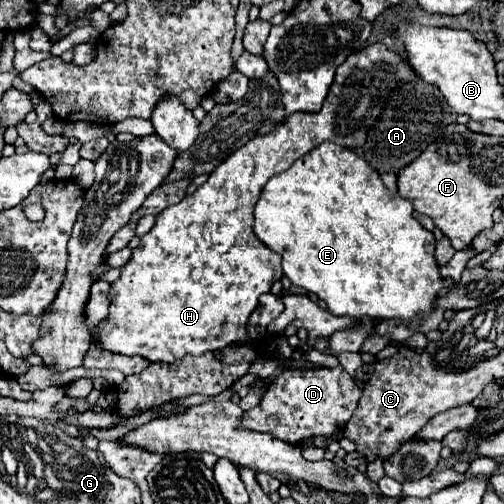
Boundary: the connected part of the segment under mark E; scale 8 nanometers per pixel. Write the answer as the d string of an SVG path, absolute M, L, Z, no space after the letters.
M324 141L318 147L314 147L310 153L306 153L304 157L300 157L290 169L286 169L284 173L272 177L262 193L260 199L254 207L254 235L268 245L272 251L276 251L282 257L282 267L284 267L284 275L292 281L292 285L302 287L314 295L318 295L318 299L322 299L326 303L326 307L334 313L334 315L350 315L352 319L362 319L364 315L368 317L376 317L376 319L394 319L394 317L402 317L402 319L412 319L416 315L428 315L434 309L434 301L438 291L444 287L442 285L442 277L438 273L438 263L434 259L434 235L430 231L426 231L414 217L412 217L412 203L408 203L406 199L402 199L398 193L392 193L386 189L386 185L382 183L380 175L362 159L358 157L352 149L340 147L332 141Z

